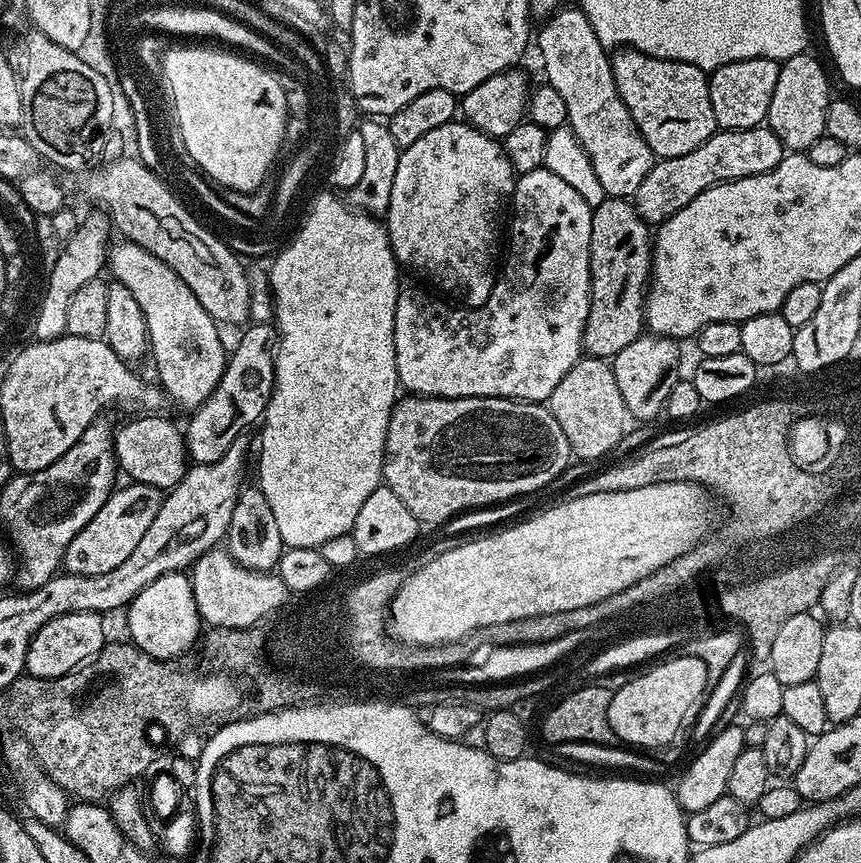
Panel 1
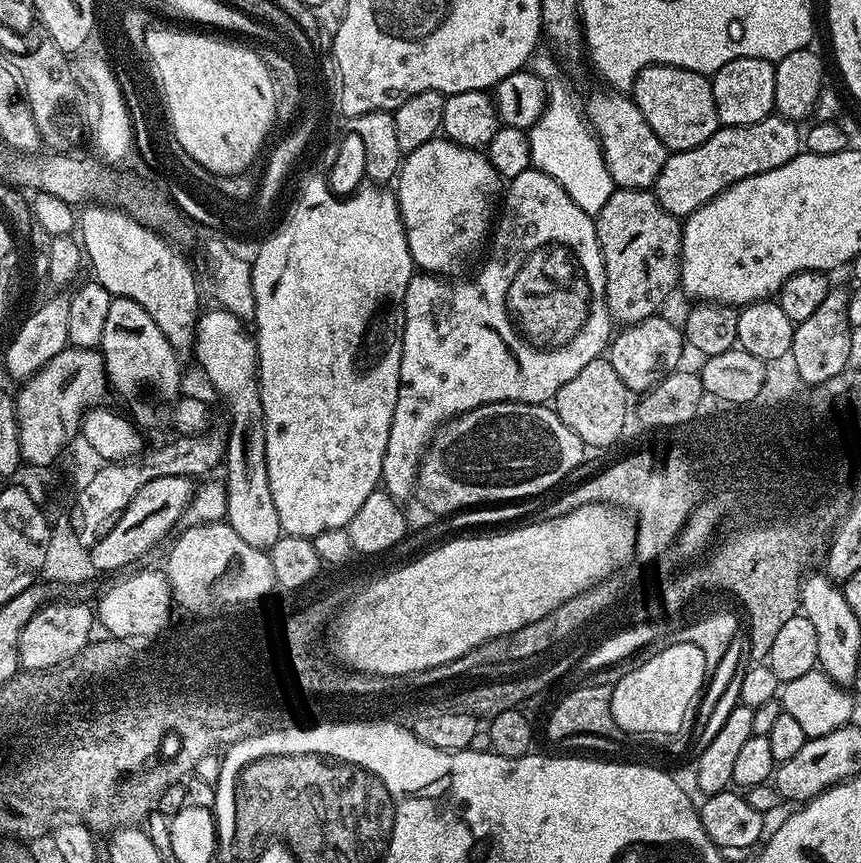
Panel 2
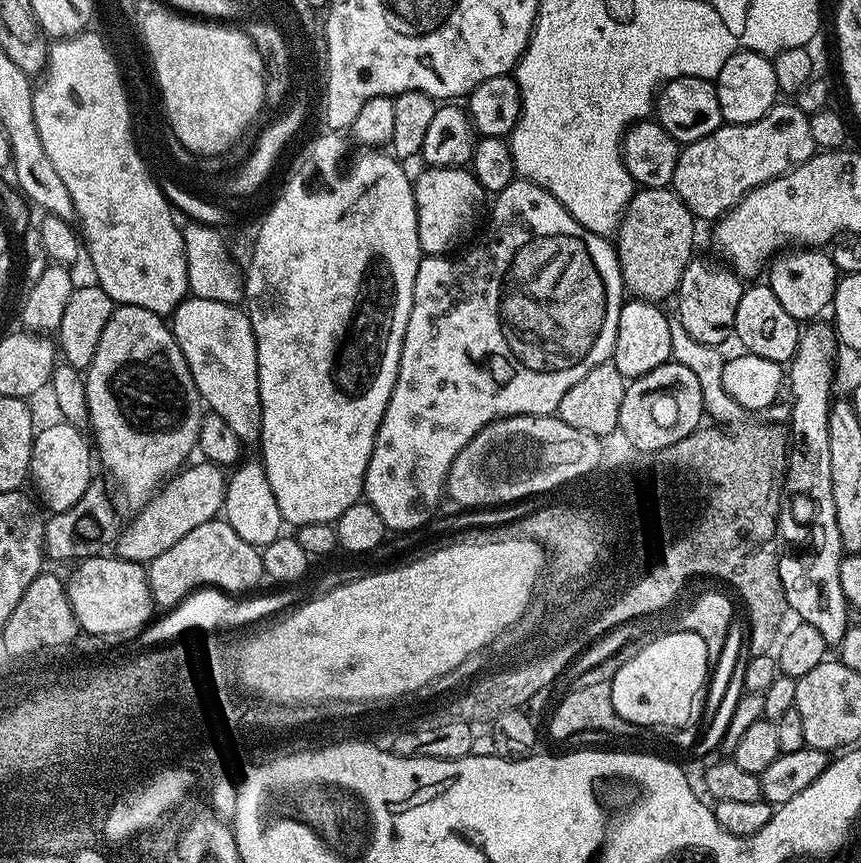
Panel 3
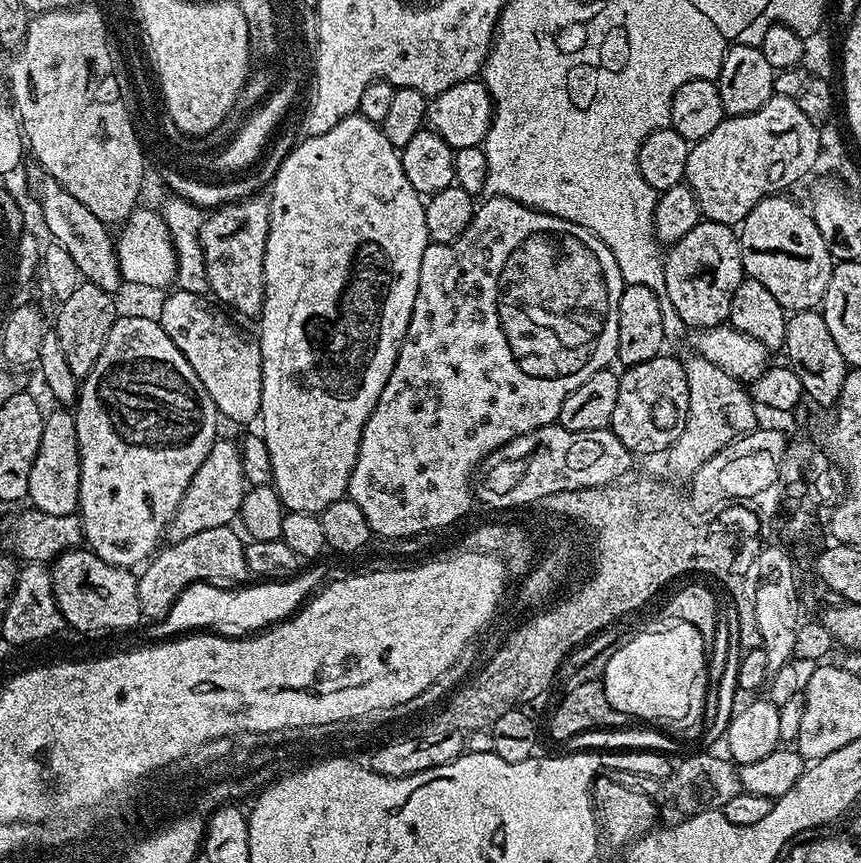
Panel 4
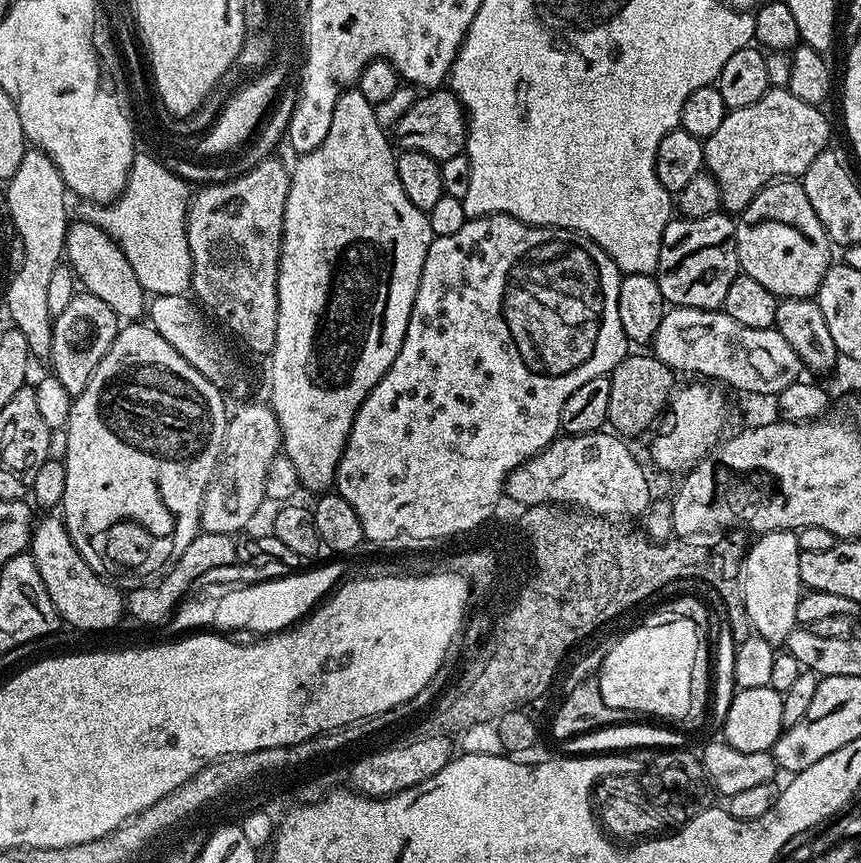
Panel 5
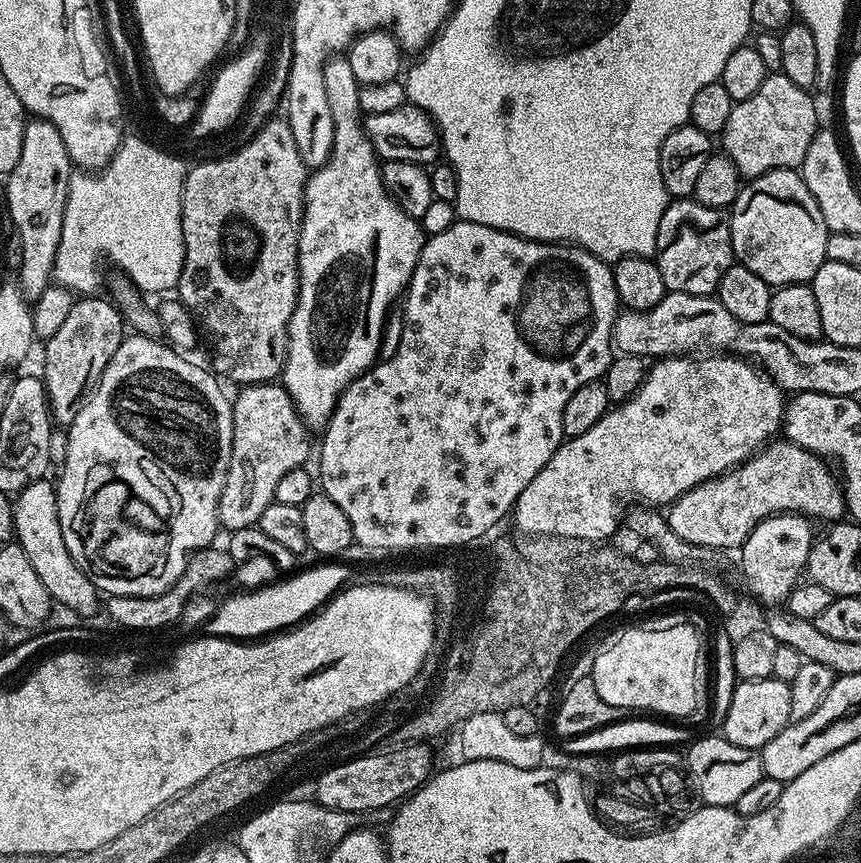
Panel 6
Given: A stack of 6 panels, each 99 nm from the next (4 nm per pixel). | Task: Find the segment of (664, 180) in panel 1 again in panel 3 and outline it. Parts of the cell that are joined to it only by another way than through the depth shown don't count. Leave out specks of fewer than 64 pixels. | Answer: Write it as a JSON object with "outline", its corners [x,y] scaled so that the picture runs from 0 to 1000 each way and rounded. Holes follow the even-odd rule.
{"outline":[[[904,118],[880,141],[871,141],[870,144],[837,144],[834,151],[820,155],[820,160],[811,160],[805,167],[796,167],[791,170],[787,192],[783,192],[783,206],[778,214],[780,221],[787,225],[790,233],[804,244],[804,248],[808,251],[810,256],[818,257],[818,255],[823,255],[823,257],[830,257],[835,255],[836,251],[842,250],[844,246],[863,229],[863,227],[871,225],[871,220],[876,220],[880,216],[885,216],[890,211],[904,206],[911,199],[923,195],[925,191],[930,190],[931,188],[936,188],[944,181],[949,175],[949,170],[945,165],[945,159],[941,155],[941,141],[938,140],[938,137],[940,134],[934,131],[923,118],[915,118],[915,121]]]}

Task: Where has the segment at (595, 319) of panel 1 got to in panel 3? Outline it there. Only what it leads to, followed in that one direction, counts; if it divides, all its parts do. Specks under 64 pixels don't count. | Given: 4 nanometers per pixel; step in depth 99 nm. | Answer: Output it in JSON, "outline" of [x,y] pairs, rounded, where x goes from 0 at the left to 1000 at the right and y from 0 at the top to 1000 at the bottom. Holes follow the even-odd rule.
{"outline":[[[779,217],[743,218],[735,221],[734,233],[720,251],[720,263],[713,270],[715,298],[720,305],[720,317],[725,333],[740,348],[771,350],[771,346],[784,344],[785,334],[792,327],[797,308],[806,300],[804,286],[808,283],[808,263],[811,256],[804,244],[797,240],[782,222]]]}

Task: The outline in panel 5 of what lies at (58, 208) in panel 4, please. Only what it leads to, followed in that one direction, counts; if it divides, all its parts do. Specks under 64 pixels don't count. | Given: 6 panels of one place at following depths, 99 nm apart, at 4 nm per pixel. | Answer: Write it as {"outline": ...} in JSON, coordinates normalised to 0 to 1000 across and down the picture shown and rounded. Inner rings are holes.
{"outline":[[[85,254],[79,261],[74,294],[92,333],[109,341],[109,345],[118,345],[118,350],[123,350],[123,355],[128,355],[128,359],[132,359],[132,364],[139,367],[141,372],[158,373],[168,365],[170,340],[165,327],[160,327],[156,308],[151,308],[146,294],[139,289],[139,284],[128,276],[128,271],[123,271],[114,261],[102,255]]]}

